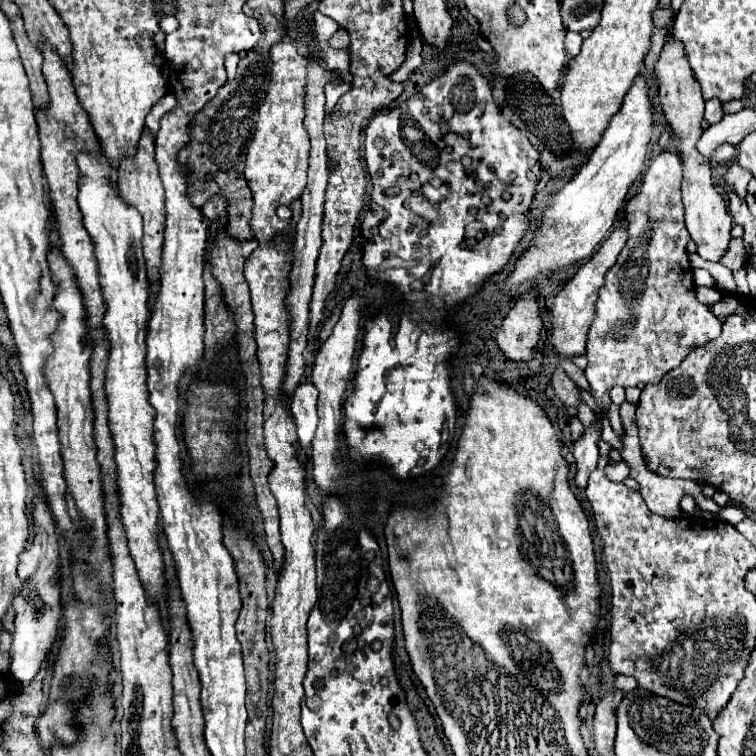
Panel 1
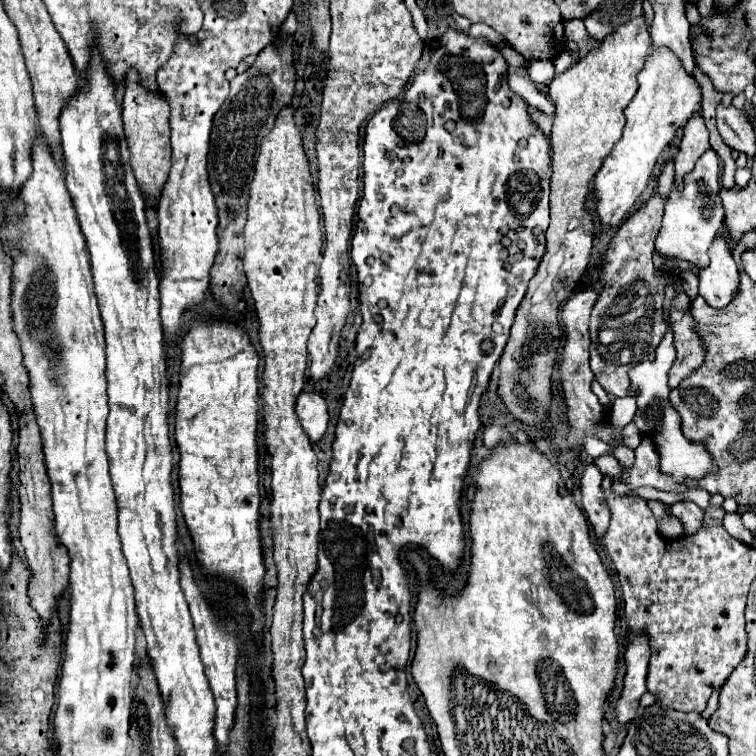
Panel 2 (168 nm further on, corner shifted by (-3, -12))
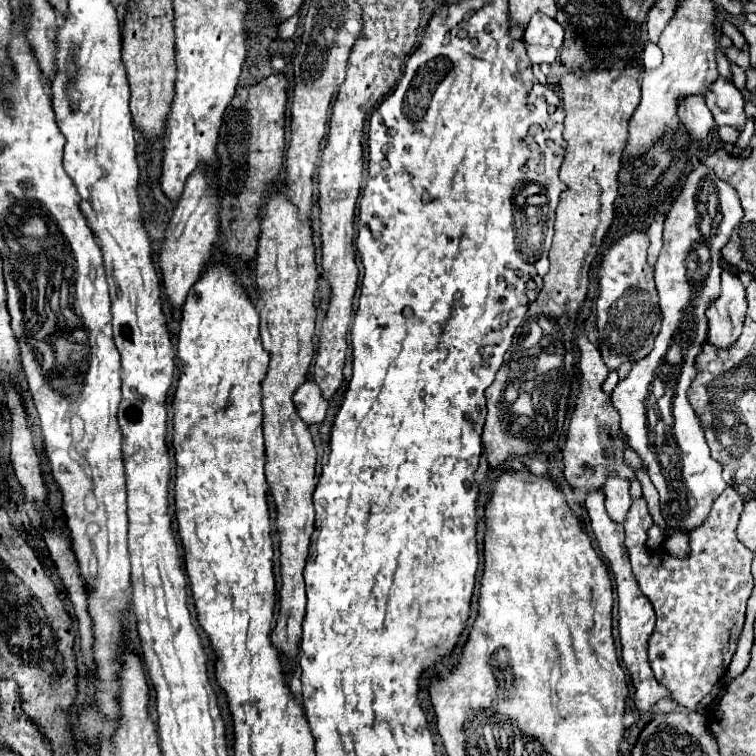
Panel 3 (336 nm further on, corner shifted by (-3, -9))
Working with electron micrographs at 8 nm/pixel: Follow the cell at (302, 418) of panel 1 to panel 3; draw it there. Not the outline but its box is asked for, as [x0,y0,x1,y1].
[292,381,328,425]

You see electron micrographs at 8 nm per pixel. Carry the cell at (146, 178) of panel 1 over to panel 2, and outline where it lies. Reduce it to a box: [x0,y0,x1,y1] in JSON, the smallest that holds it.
[122,70,170,210]

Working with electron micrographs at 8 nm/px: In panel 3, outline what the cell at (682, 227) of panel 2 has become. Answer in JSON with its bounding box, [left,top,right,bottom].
[612,165,742,533]

